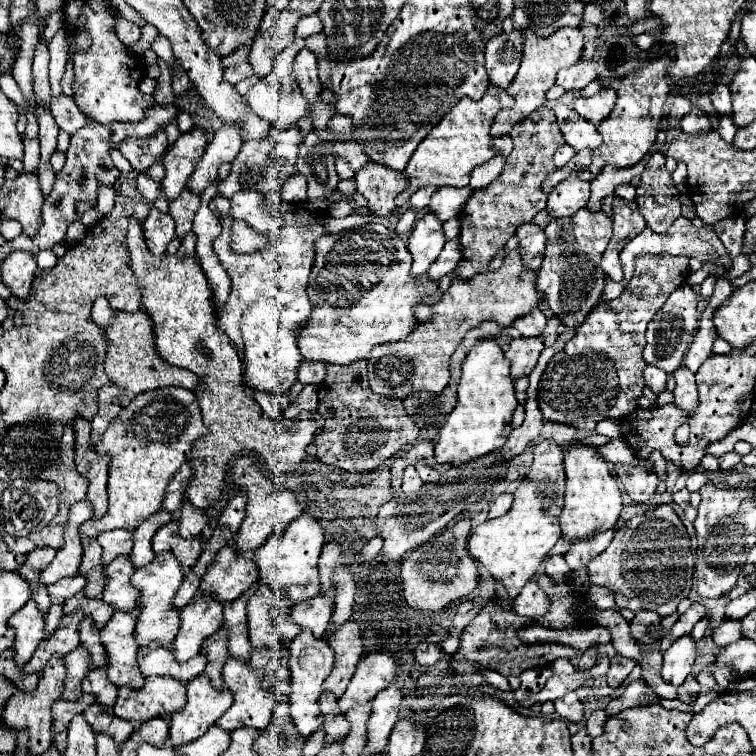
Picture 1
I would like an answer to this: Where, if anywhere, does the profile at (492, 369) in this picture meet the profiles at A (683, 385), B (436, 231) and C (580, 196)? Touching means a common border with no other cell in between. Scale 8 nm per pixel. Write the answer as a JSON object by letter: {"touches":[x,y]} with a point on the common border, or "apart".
{"A":"apart","B":"apart","C":"apart"}

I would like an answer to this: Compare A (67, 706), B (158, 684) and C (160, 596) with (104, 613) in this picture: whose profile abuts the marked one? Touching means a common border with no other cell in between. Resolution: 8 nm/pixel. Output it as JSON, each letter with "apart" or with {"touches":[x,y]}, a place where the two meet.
{"A":"apart","B":"apart","C":"apart"}

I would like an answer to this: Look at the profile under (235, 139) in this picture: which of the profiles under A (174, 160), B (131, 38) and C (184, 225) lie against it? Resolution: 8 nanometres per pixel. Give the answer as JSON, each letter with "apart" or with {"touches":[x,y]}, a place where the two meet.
{"A":{"touches":[197,163]},"B":"apart","C":{"touches":[192,191]}}

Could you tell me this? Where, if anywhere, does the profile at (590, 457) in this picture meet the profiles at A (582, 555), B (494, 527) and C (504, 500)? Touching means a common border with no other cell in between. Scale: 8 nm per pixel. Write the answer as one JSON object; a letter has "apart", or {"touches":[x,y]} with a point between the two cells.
{"A":{"touches":[592,533]},"B":{"touches":[563,494]},"C":"apart"}

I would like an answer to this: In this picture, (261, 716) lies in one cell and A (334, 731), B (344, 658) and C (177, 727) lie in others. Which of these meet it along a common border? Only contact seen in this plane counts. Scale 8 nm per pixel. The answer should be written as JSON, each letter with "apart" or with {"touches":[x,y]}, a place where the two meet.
{"A":"apart","B":"apart","C":{"touches":[229,706]}}

